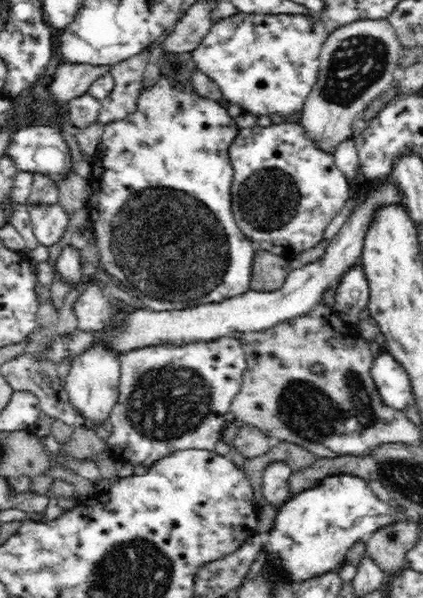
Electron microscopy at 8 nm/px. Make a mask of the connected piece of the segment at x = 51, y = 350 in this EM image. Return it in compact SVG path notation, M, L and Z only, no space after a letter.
M367 184L367 192L359 200L353 212L338 230L334 239L328 243L326 253L320 261L314 263L296 264L286 276L280 289L271 292L250 290L246 293L235 295L230 299L218 303L206 303L193 306L189 309L173 311L149 311L128 309L122 322L112 323L98 331L84 331L76 327L70 333L51 333L48 345L42 351L32 353L34 360L40 362L52 362L57 367L62 362L73 361L80 354L87 352L96 344L104 344L106 348L116 350L119 354L126 353L141 347L168 344L172 346L187 346L196 342L209 342L215 339L228 337L234 331L240 333L257 332L267 330L278 323L288 322L288 319L296 319L302 315L308 315L314 307L322 302L322 295L328 289L336 289L343 275L347 271L360 264L364 239L368 231L368 223L371 221L373 210L377 206L385 204L403 203L400 190L393 184Z

